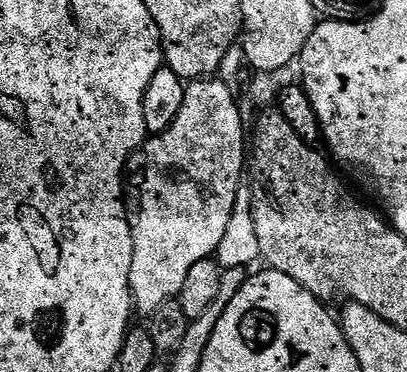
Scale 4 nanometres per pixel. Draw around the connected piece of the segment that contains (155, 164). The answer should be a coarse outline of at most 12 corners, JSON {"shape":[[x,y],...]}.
{"shape":[[190,82],[154,134],[131,299],[178,298],[218,254],[245,177],[237,94]]}

